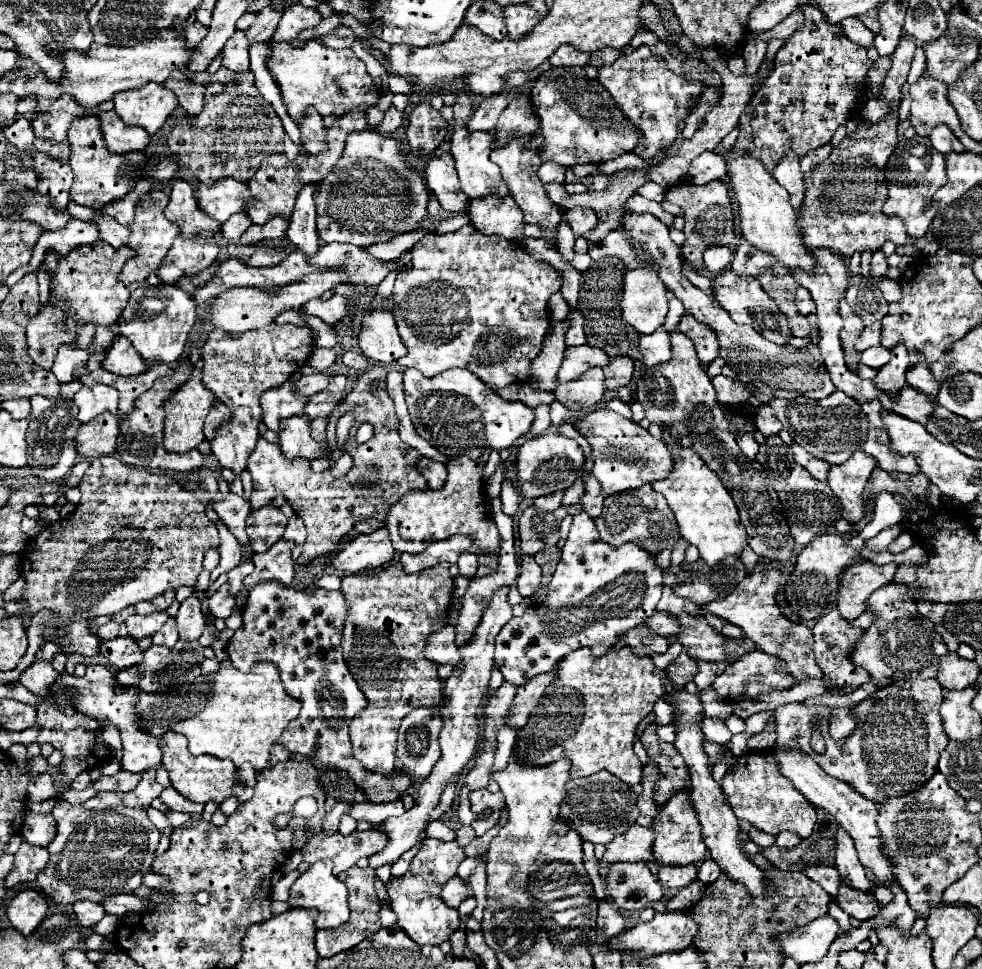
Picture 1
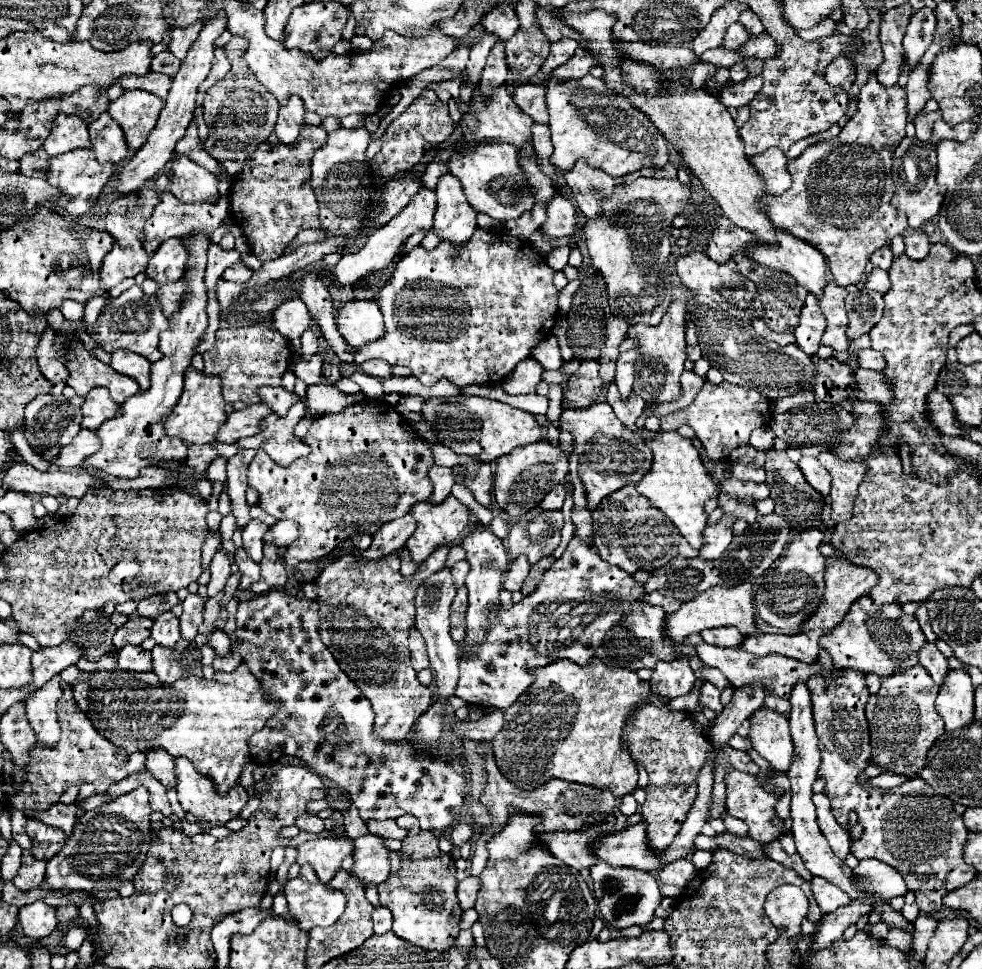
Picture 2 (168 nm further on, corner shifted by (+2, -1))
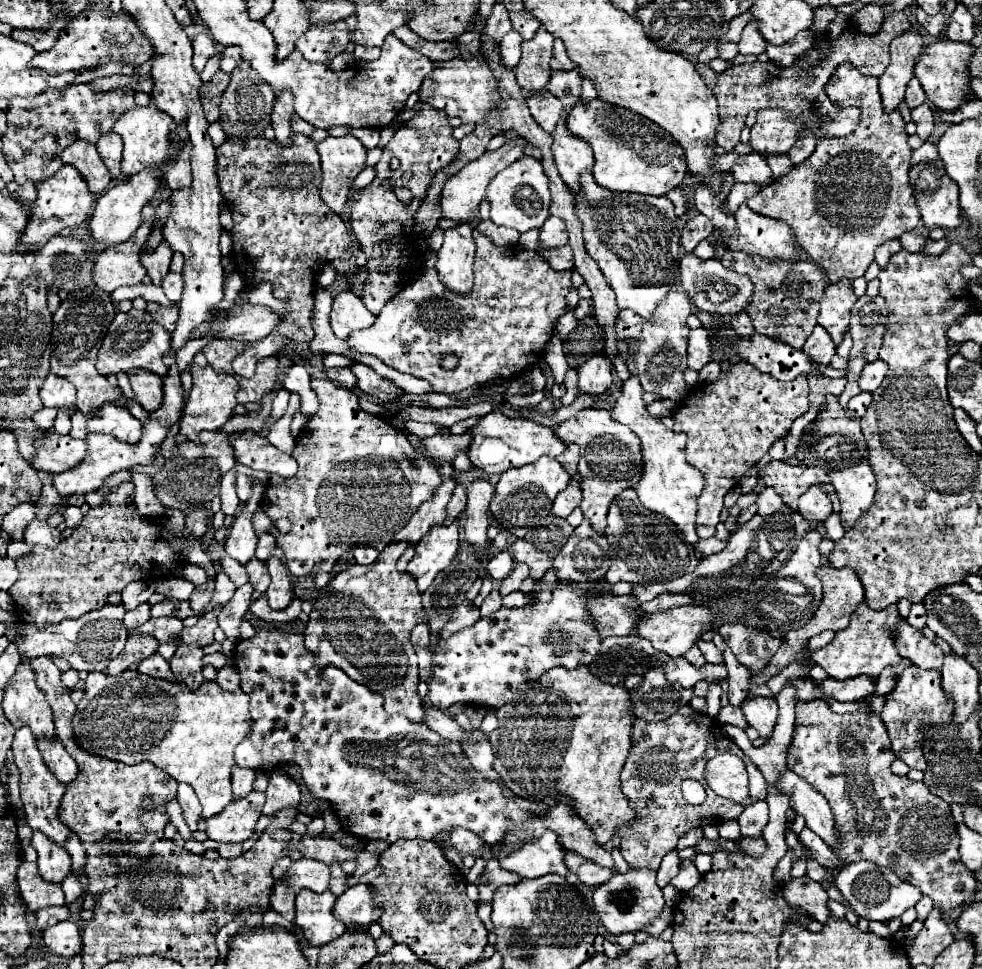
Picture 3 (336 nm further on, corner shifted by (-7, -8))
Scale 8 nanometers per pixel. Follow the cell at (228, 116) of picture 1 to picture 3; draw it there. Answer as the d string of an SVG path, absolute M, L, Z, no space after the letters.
M243 62L231 74L229 86L225 88L223 98L221 98L221 116L219 116L219 120L221 120L221 126L223 126L225 134L235 134L235 136L239 136L239 134L259 136L259 134L263 134L263 128L267 128L271 124L269 116L271 116L273 100L275 100L273 88L267 82L261 82L257 72L247 62Z

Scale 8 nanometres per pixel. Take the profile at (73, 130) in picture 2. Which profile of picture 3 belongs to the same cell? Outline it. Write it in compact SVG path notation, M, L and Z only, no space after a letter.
M73 142L63 150L61 154L63 164L69 164L79 170L79 174L85 178L91 194L103 194L111 182L109 170L103 166L95 144L91 142Z

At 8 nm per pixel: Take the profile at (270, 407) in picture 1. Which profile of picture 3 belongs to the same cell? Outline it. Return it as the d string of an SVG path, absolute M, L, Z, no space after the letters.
M203 432L199 442L185 440L185 442L177 444L177 448L179 448L177 456L173 460L165 460L163 468L155 476L151 476L151 480L153 480L153 492L155 492L157 500L159 500L159 504L165 506L165 508L181 510L183 514L187 514L187 512L191 512L191 510L195 510L195 508L199 508L203 504L209 504L219 494L219 484L221 484L223 474L233 468L233 452L231 452L231 444L229 444L229 436L233 436L233 434Z

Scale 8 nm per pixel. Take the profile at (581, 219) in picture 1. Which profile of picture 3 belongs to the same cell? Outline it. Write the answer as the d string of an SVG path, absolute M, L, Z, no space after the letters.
M549 216L547 222L543 224L543 230L539 228L539 248L541 250L549 250L549 248L565 246L565 244L567 244L565 224L559 218Z

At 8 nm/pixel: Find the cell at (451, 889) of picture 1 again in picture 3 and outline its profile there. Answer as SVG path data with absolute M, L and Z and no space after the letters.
M495 858L487 860L487 866L483 870L483 874L479 876L479 900L481 902L491 902L493 894L499 886L503 884L519 884L521 878L515 872L507 872L503 868L499 868L499 862Z

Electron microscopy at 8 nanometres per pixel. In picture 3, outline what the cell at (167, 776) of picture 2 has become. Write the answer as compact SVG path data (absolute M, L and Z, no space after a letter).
M179 784L177 802L179 802L181 810L183 810L183 816L185 816L185 822L187 822L189 830L197 832L197 824L201 820L201 806L199 806L199 800L197 800L195 792L191 790L191 786Z

